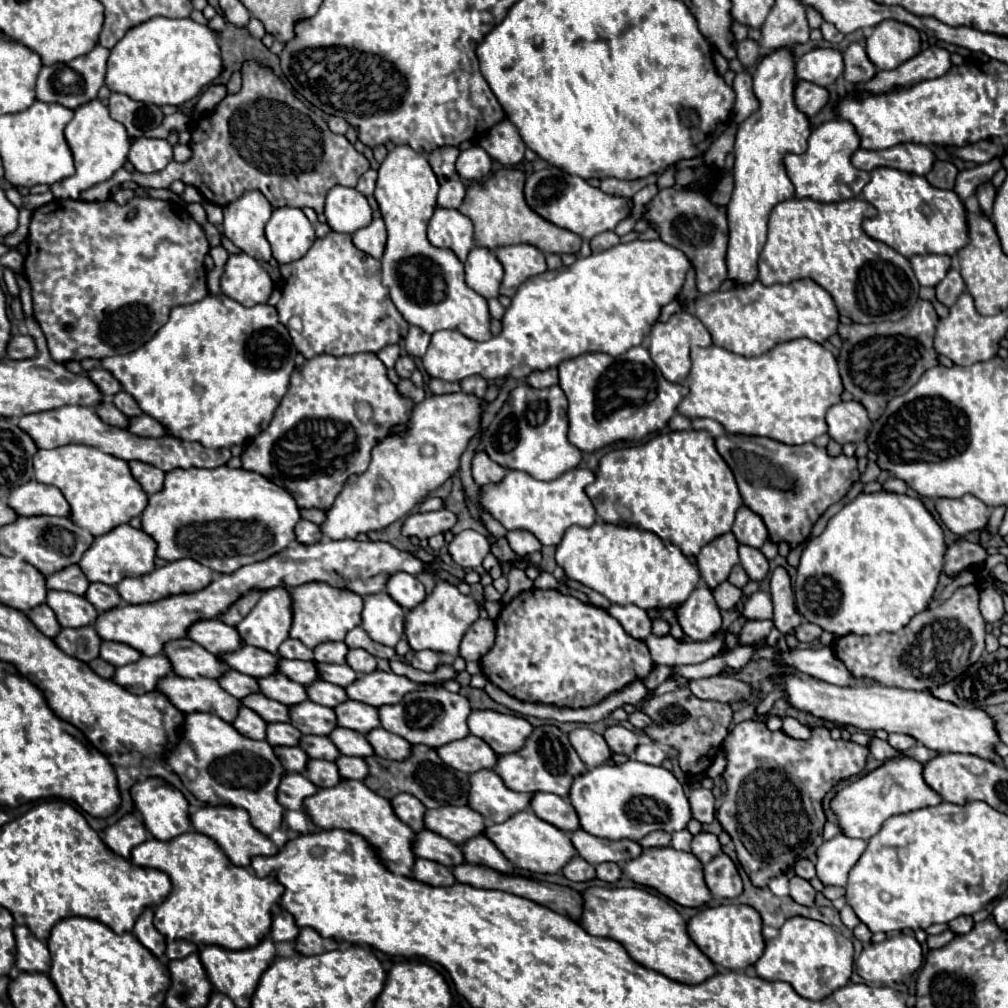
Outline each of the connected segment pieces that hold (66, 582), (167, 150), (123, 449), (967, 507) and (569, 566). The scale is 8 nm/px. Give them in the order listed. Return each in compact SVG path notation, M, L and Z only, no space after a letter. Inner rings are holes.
M74 564L74 566L66 566L50 576L46 576L46 586L52 590L66 590L72 594L82 596L84 590L88 588L88 578L84 578L82 570Z
M136 138L130 146L128 160L138 172L152 174L156 170L162 170L172 160L172 146L168 140Z
M60 406L54 410L46 412L36 412L36 414L26 414L20 418L18 426L26 430L38 448L58 448L64 444L88 444L94 446L106 454L112 454L116 458L122 458L126 462L130 460L140 460L146 464L152 464L164 472L174 470L174 468L216 468L222 466L230 460L230 450L228 448L204 448L200 442L184 442L172 436L162 436L162 438L140 438L136 434L128 434L124 428L108 426L98 418L98 414L92 408L84 406Z
M970 494L962 498L938 498L936 510L946 528L958 536L986 528L990 518L990 508Z
M596 522L590 528L572 526L556 548L556 564L564 568L570 580L576 580L614 604L634 604L642 610L668 608L682 604L700 580L700 572L676 548L668 548L664 540L636 526L614 526Z

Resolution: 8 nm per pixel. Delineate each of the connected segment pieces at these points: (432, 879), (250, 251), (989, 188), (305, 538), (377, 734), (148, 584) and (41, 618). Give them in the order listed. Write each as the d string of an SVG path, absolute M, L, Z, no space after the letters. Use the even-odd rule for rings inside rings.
M422 858L414 860L410 878L424 882L428 886L452 886L456 882L452 872L446 866L440 866L438 862L428 862L428 860L422 860Z
M252 190L224 206L224 234L248 256L258 262L268 262L272 258L270 244L264 236L264 226L272 214L270 202L258 190Z
M989 181L979 186L976 195L980 210L988 217L990 217L992 214L994 198L996 195L992 182Z
M300 520L294 528L294 534L296 534L296 540L302 544L316 544L322 540L320 528L308 520Z
M374 728L366 734L368 744L372 746L374 754L388 758L388 760L400 760L408 756L408 742L384 728Z
M186 558L168 562L144 576L124 578L116 584L116 590L124 602L156 602L156 598L166 598L168 594L202 590L210 580L210 568Z
M44 604L28 610L26 616L28 616L30 622L32 622L44 636L48 636L48 638L56 636L58 630L60 630L60 624L56 622L56 616L54 616L52 610L48 610L48 606L44 606Z

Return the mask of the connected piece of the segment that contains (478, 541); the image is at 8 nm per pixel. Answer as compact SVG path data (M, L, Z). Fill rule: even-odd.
M462 530L450 542L450 554L462 568L478 568L488 552L488 538L476 530Z

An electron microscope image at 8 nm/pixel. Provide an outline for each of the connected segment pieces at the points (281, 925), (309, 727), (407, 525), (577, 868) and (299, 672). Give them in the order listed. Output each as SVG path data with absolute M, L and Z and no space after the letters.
M280 910L278 914L274 914L272 920L272 930L270 936L274 942L296 942L300 928L296 926L296 920L290 912Z
M304 700L300 704L288 706L290 722L302 734L318 734L328 736L336 728L336 714L332 708L320 706L316 702Z
M438 510L438 512L426 512L426 514L410 514L406 520L404 520L404 524L402 524L402 528L400 528L400 532L402 532L402 536L416 536L416 538L420 538L420 540L426 540L426 538L430 538L430 536L434 536L434 534L444 534L444 532L448 532L452 526L456 524L456 516L452 514L452 512L448 512L448 510Z
M574 856L564 868L562 868L562 874L572 880L572 882L586 882L586 880L592 880L596 878L596 870L592 864L588 864L584 858L580 856Z
M278 658L278 672L288 676L290 680L308 686L308 682L318 680L318 670L314 662L302 662L302 660L286 660Z

